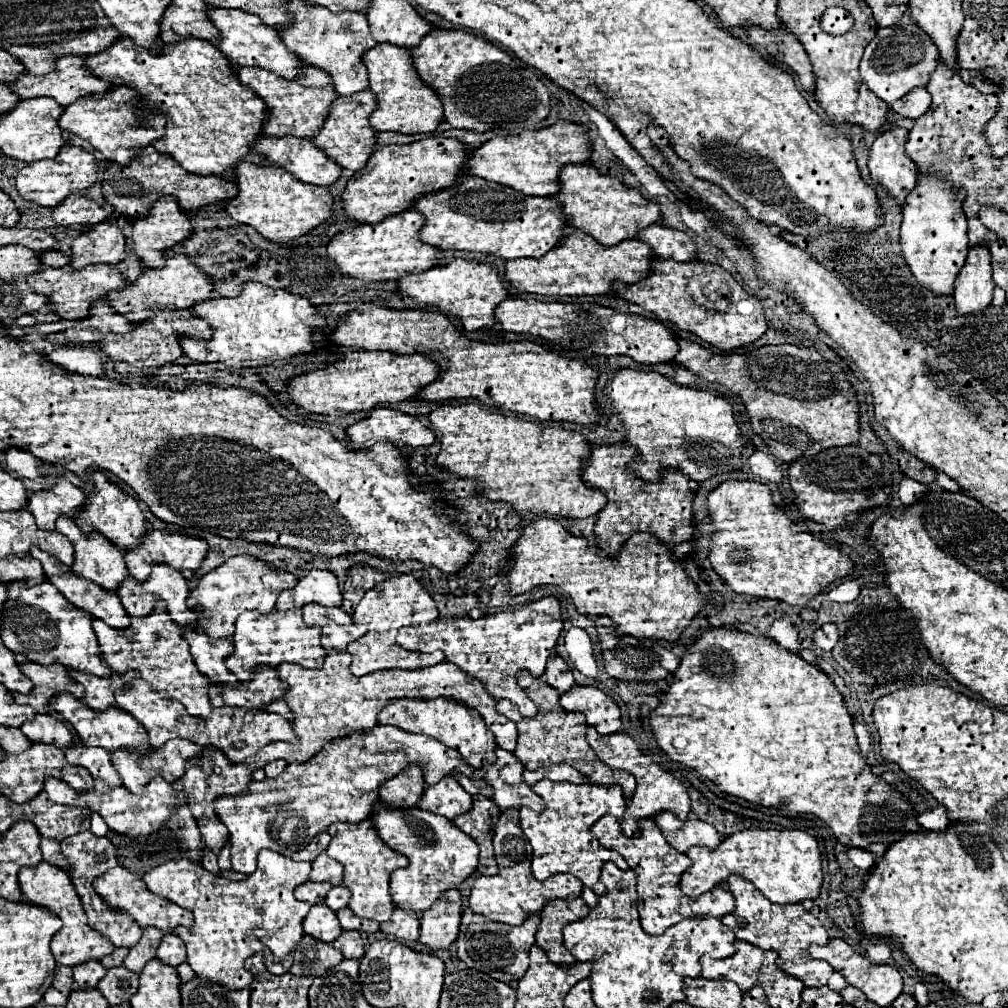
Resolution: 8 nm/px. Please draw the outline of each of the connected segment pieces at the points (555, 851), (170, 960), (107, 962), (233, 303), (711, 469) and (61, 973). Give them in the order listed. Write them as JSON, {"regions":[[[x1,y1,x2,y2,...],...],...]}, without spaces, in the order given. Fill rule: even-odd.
{"regions":[[[538,781,532,787,544,801,546,811,534,813,528,807,520,809,520,825,524,835,528,837,534,857,532,857,532,875,538,881,548,879,556,873,574,873,576,877,598,896,608,892,617,892,620,901,635,903,638,900,636,891,637,877,632,869,628,869,626,861,616,853,604,849,604,845,592,835,592,825,604,815,622,817,626,811,626,799,618,785,600,787,600,785,574,785,574,783,556,783,556,781],[620,869,627,869,625,871]],[[174,933,164,935,160,947,158,947,158,959,170,967,178,967,180,963,186,961,186,947,182,939]],[[114,949,114,953,112,953,112,955,108,955,108,957,104,957,100,963,102,963,106,969,120,967,126,955,128,955,128,949]],[[246,283,238,297,210,299,210,301,198,303,192,311,198,317,206,319,214,329,214,337,210,341,198,341,198,339,184,337,184,343,182,343,184,353,192,361,198,361,198,363,222,361,228,365,236,365,246,359,272,359,274,361,274,359,290,359,294,355,310,355,310,353,316,353,316,345,312,341,314,331,326,329,326,319,314,309,314,305,306,297,300,297,290,291,274,291,262,283]],[[620,369,616,377,608,383,606,395,610,397,612,411,624,421,624,427,628,431,626,445,634,445,640,453,640,457,630,463,636,475,640,475,644,481,658,481,660,469,678,469,692,481,706,481,720,473,732,473,738,471,744,463,744,439,740,435,738,423,732,413,732,405,710,391,700,391,692,387,682,387,674,383,672,379,654,373,654,371,636,371,636,369]],[[58,965,54,971,54,983,52,987,56,987,60,993,64,993,66,997,70,995,70,991,74,991,74,979,72,979,72,969,70,967,62,967]]]}

